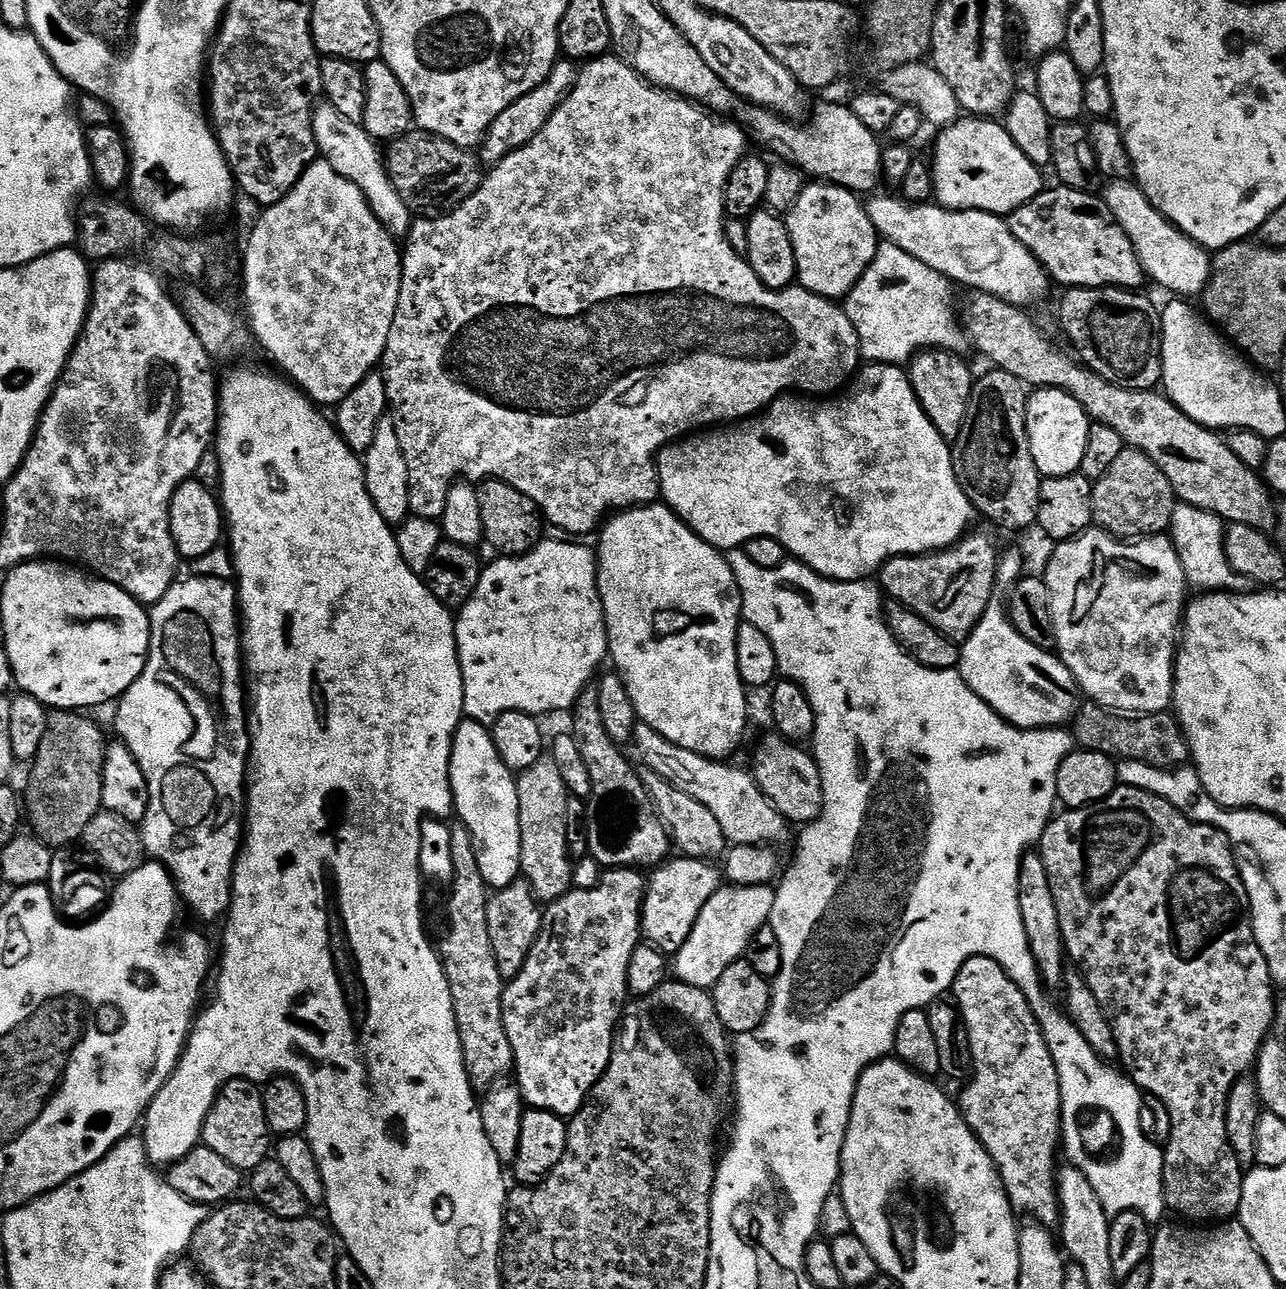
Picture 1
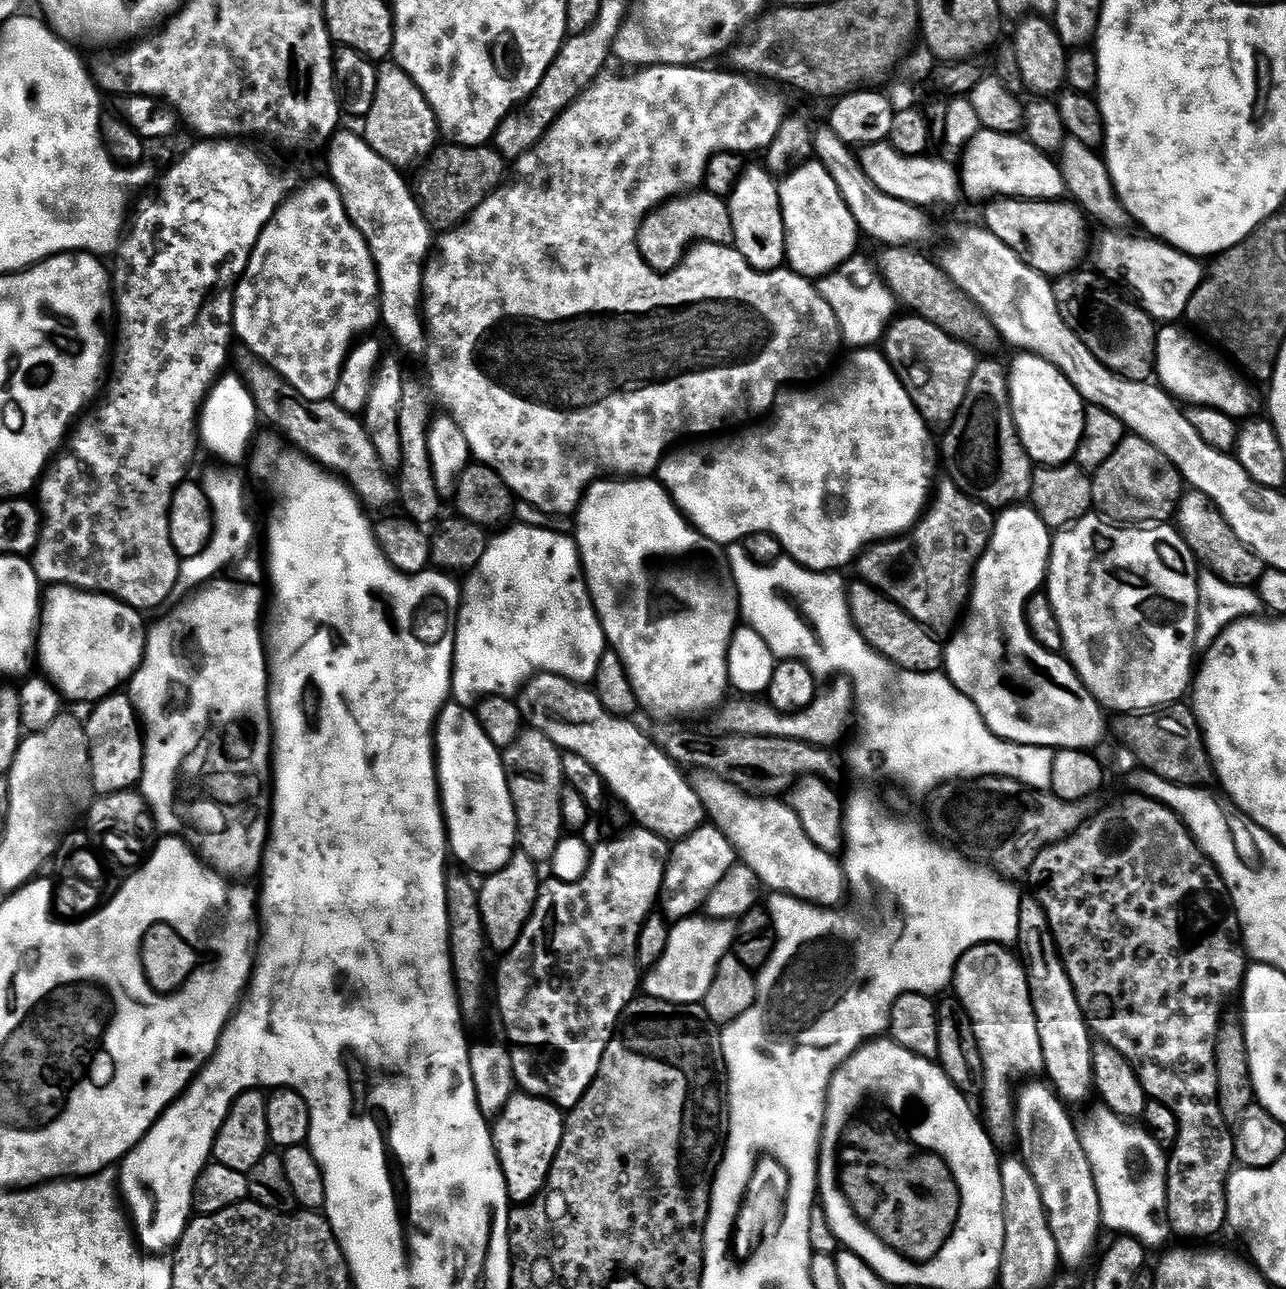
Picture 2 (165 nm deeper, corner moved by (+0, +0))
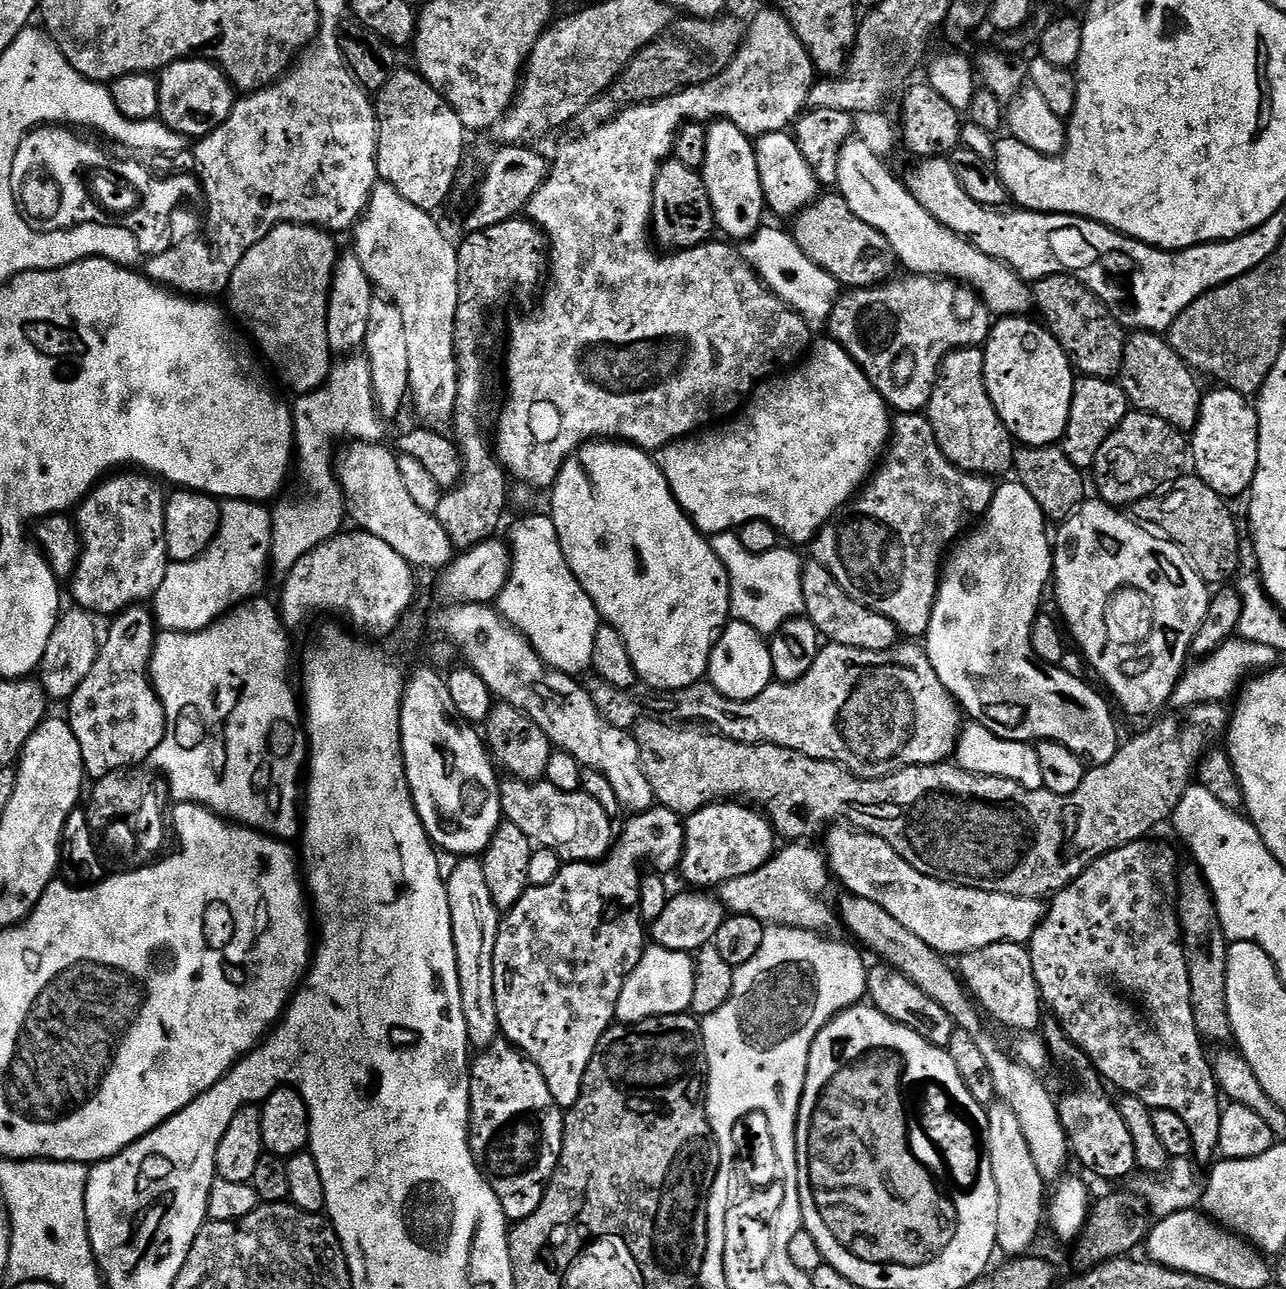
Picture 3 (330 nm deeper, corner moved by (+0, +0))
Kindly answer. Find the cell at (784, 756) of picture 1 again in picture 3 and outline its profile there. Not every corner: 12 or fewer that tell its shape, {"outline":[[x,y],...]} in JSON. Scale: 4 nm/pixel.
{"outline":[[882,838],[823,840],[845,893],[945,958],[1027,945],[1040,900],[924,876]]}

